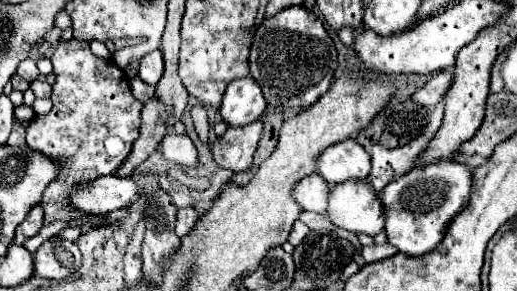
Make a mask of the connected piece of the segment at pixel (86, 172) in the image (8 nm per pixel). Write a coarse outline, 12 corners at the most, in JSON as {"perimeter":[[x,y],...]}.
{"perimeter":[[59,40],[49,114],[27,146],[61,160],[45,224],[81,182],[113,174],[139,134],[143,104],[89,42]]}

